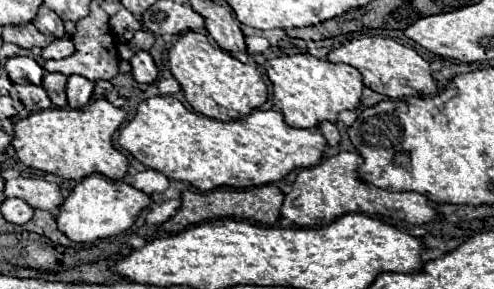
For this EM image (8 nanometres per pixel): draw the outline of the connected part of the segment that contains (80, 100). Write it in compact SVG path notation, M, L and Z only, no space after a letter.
M69 76L67 80L67 100L71 108L83 108L93 94L93 82L83 76Z

